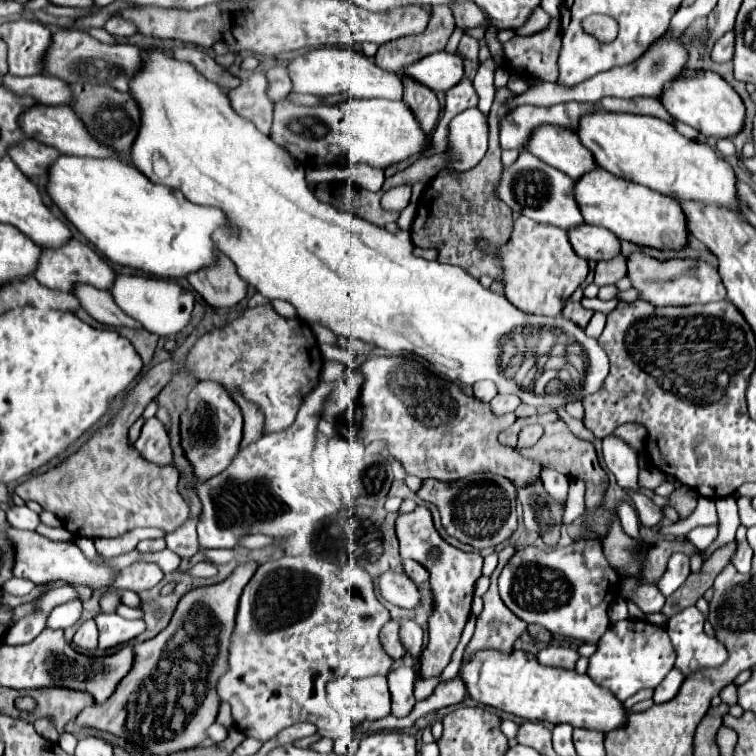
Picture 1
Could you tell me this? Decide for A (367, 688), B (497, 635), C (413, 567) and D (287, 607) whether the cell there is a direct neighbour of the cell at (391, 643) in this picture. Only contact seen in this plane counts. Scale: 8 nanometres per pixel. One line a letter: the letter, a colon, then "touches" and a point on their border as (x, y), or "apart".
A: apart
B: apart
C: apart
D: touches (381, 645)

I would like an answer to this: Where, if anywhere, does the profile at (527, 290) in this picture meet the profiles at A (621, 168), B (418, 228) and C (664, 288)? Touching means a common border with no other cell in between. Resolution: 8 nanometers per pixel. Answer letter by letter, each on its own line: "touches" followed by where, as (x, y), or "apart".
A: apart
B: touches (494, 247)
C: apart

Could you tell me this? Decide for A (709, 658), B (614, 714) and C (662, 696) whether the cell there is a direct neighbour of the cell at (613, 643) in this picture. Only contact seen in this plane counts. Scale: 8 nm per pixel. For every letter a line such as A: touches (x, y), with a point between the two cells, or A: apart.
A: touches (672, 646)
B: touches (604, 687)
C: touches (663, 678)

